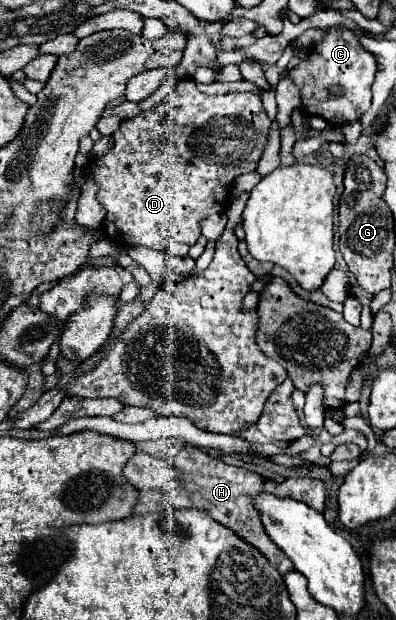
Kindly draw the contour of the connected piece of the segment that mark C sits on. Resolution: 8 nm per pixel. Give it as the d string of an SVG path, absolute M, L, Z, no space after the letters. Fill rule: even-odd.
M329 27L321 43L309 49L305 61L301 61L289 77L301 91L301 107L309 115L323 117L329 125L341 127L359 119L371 105L371 85L375 79L375 59L367 53L359 37L347 27ZM331 87L341 87L343 95L331 95Z

